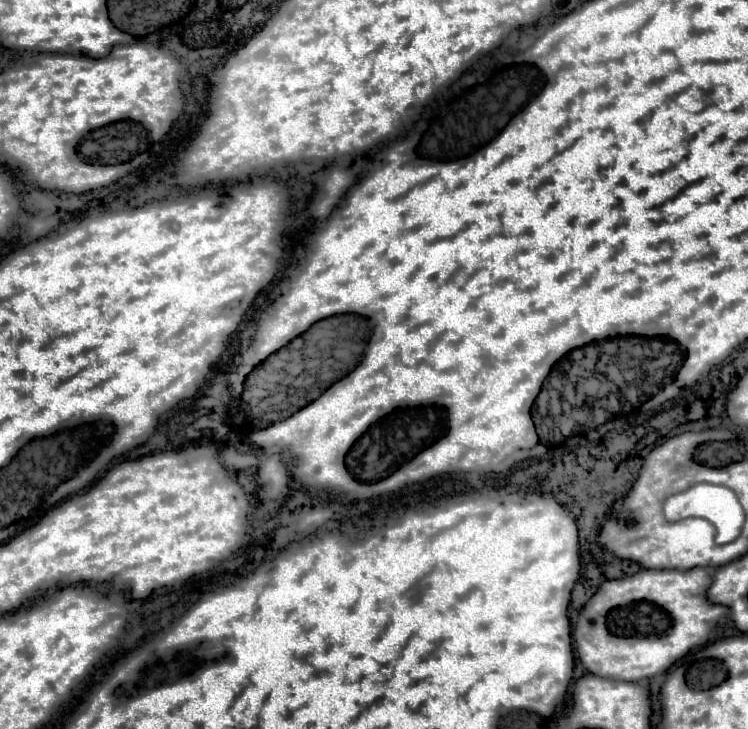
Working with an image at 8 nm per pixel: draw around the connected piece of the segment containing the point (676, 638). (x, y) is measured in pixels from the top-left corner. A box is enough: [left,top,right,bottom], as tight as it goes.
[574,567,728,681]

